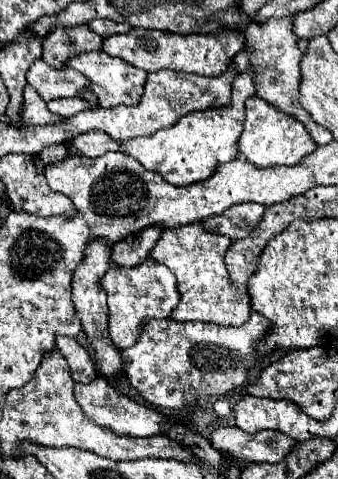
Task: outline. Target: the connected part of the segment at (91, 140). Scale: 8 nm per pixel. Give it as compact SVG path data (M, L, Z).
M88 131L80 133L68 141L64 141L68 155L84 155L84 157L100 157L108 151L122 151L120 143L112 141L106 133L100 131Z

